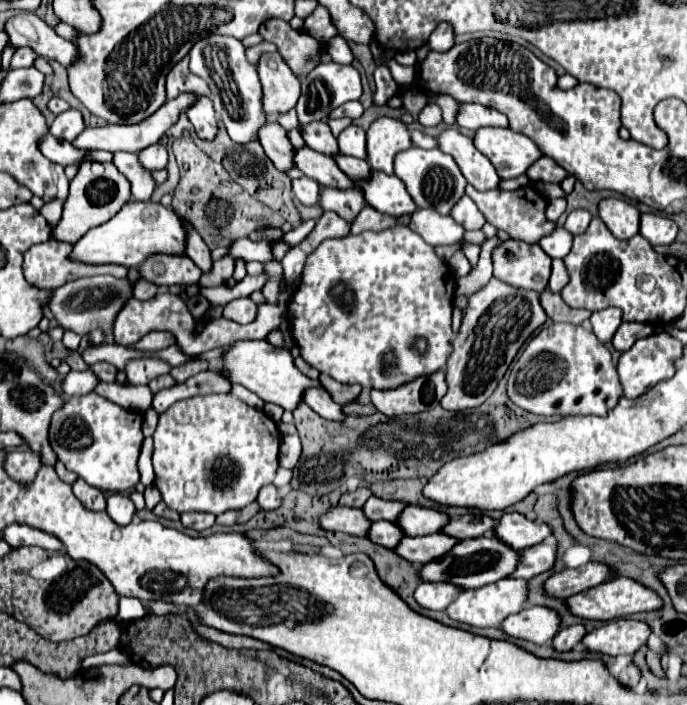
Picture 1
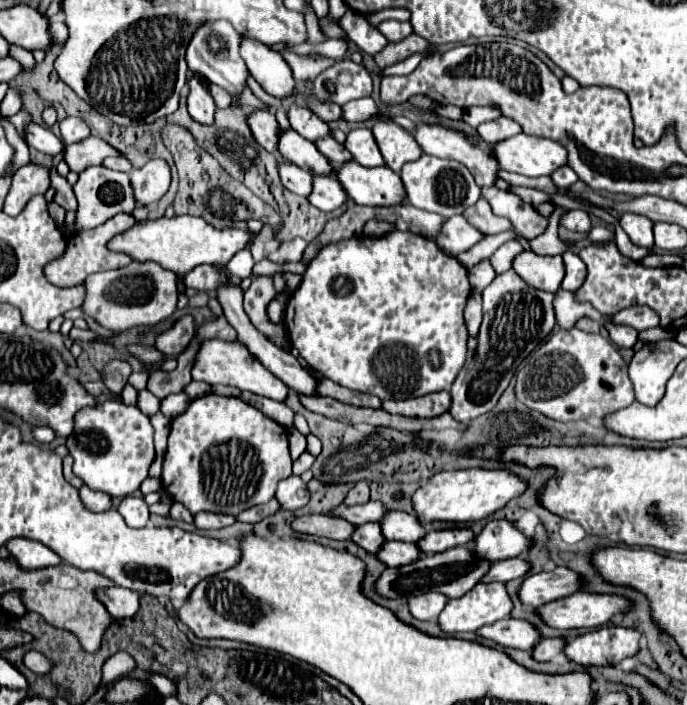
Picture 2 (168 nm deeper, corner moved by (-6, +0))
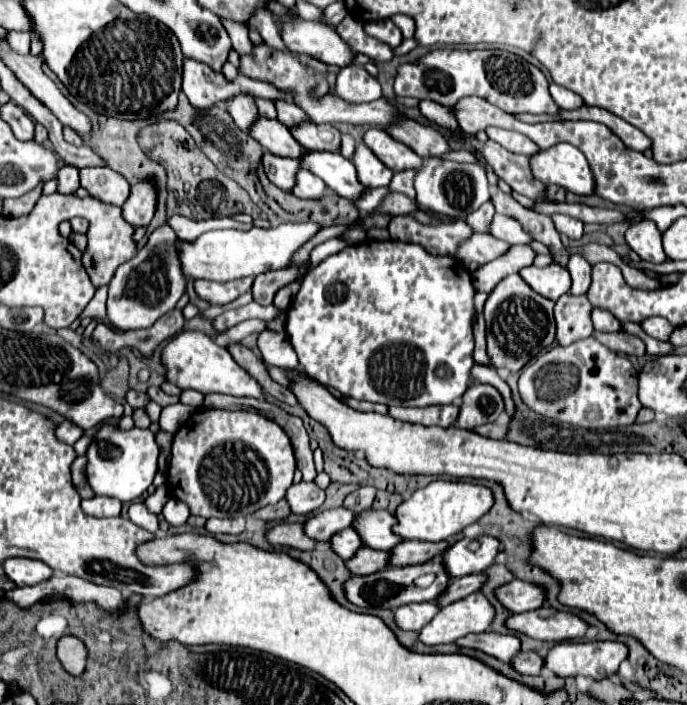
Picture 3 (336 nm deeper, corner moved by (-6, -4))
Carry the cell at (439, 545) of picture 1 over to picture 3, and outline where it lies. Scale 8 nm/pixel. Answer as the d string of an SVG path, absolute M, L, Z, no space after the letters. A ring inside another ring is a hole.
M361 547L361 551L357 551L353 559L347 559L345 565L349 567L351 575L371 575L373 571L379 571L389 565L389 553Z

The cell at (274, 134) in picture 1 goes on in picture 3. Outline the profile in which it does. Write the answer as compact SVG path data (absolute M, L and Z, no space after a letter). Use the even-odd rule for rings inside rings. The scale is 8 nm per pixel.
M233 95L229 99L225 99L225 107L229 111L229 115L233 117L233 121L237 123L237 127L241 131L249 131L251 123L257 117L257 105L255 105L255 97L253 95Z

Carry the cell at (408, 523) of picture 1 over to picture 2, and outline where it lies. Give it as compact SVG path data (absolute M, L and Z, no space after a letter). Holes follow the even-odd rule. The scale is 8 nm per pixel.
M389 511L381 519L381 531L391 541L411 541L417 543L427 533L421 523L417 523L417 515L405 511Z

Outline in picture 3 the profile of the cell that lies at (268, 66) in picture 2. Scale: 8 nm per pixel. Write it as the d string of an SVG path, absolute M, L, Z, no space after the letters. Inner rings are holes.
M221 19L223 27L227 29L229 37L231 37L231 43L233 43L233 49L239 53L239 55L249 55L253 51L253 43L249 39L249 31L243 23L237 23L237 21L231 21L231 19Z

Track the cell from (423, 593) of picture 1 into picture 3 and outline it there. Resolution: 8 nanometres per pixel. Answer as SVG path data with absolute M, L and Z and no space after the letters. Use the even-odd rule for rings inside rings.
M409 603L395 609L395 623L403 631L421 631L439 611L437 603Z

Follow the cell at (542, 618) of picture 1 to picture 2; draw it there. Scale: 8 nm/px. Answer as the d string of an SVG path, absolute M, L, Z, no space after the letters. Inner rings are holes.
M513 617L485 625L477 633L503 647L515 647L525 651L531 651L541 641L539 629L533 623L529 623L527 619L513 619Z

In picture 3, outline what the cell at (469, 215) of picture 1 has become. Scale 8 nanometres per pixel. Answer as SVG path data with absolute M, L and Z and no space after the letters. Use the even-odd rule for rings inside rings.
M495 215L491 223L491 235L497 239L503 239L513 245L529 245L533 237L521 227L517 219L511 219L507 215Z

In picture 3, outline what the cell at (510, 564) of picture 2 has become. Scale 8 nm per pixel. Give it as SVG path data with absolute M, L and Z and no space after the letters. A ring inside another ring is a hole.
M469 575L469 577L461 577L461 579L453 579L453 583L449 583L449 591L445 591L445 595L441 595L441 599L437 599L439 607L445 607L457 599L463 599L471 593L475 593L485 581L485 575Z

